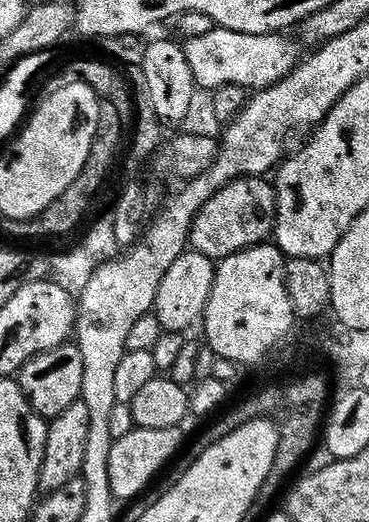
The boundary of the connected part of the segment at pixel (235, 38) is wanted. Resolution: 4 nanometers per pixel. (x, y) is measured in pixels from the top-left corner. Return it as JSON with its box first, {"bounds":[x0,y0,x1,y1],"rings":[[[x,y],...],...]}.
{"bounds":[183,26,298,93],"rings":[[[214,26],[213,31],[203,33],[203,37],[185,39],[183,46],[187,62],[191,65],[191,73],[195,73],[198,88],[205,90],[206,87],[206,92],[212,93],[218,87],[235,85],[244,87],[246,92],[256,93],[283,81],[297,68],[298,44],[293,44],[289,37],[285,33],[248,35]]]}

